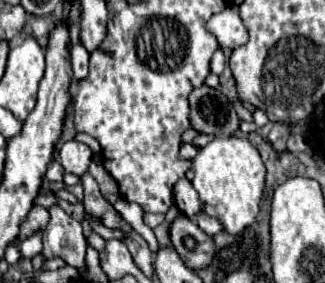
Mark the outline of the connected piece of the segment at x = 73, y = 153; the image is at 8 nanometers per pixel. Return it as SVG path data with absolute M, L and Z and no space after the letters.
M72 139L66 141L60 151L58 151L58 161L64 167L64 171L74 173L78 177L82 177L88 171L88 165L92 161L92 151L88 145Z

